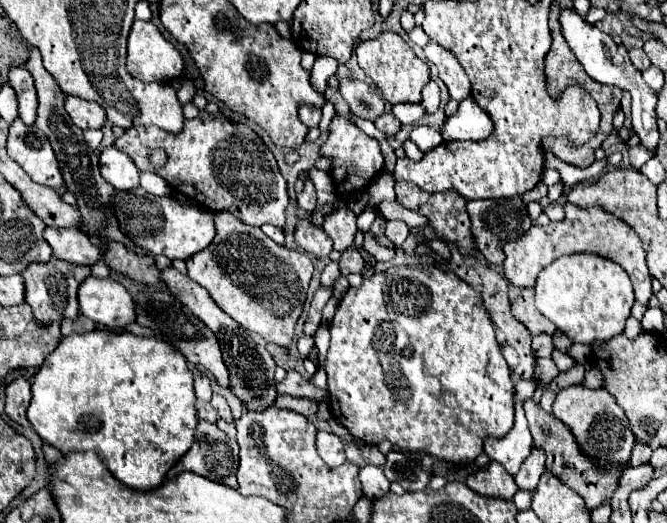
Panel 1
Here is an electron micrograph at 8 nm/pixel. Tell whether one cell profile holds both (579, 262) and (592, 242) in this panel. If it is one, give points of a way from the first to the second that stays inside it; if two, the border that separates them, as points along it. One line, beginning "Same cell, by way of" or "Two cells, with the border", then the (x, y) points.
Two cells, with the border (535, 288), (536, 279), (540, 271), (550, 265), (552, 261), (564, 255), (588, 252), (607, 257), (618, 263), (626, 271), (633, 285), (635, 301)

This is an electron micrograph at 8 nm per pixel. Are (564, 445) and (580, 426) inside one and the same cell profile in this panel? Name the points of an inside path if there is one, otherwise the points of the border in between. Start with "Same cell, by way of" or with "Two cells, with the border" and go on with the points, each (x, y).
Two cells, with the border (552, 412), (556, 419), (562, 421), (570, 429), (580, 451), (586, 454), (586, 457), (594, 460), (599, 468), (608, 468), (612, 465), (625, 467)

